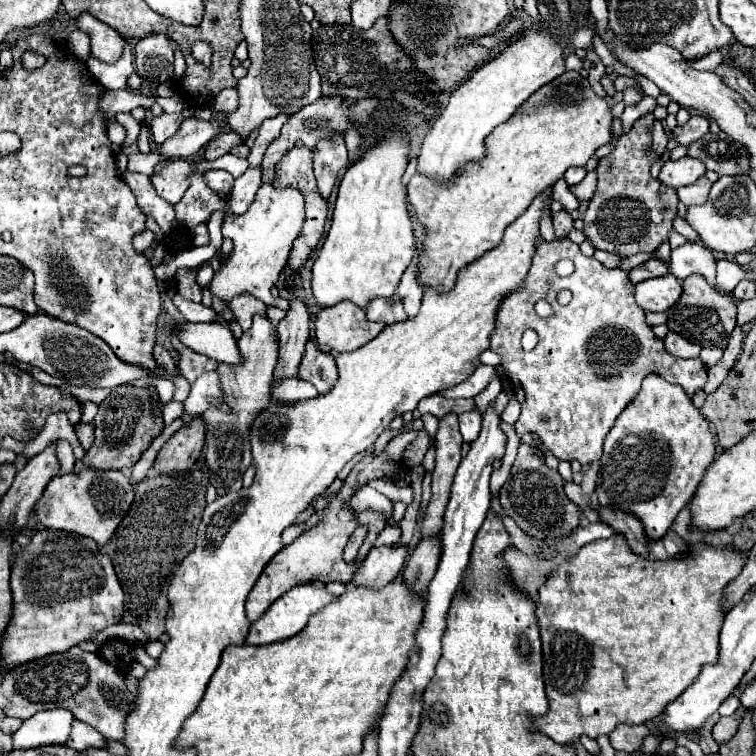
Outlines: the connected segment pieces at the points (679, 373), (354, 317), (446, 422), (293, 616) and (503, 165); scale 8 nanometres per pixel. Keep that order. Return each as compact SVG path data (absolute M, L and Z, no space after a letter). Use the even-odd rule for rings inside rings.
M566 237L550 243L542 241L536 247L536 255L522 285L508 293L498 307L494 331L490 335L490 349L502 357L500 365L504 367L506 377L512 381L512 391L522 405L520 419L516 421L516 433L522 435L534 431L558 459L578 459L582 465L590 465L602 457L604 437L612 429L622 409L640 391L640 383L648 373L658 373L668 383L684 387L690 397L694 391L704 389L706 383L706 367L700 359L678 359L670 355L664 349L662 339L658 339L646 325L644 311L634 301L634 285L630 283L628 273L622 269L608 269L594 257L582 255L578 245L570 243ZM560 259L574 261L576 271L568 277L558 277L554 265ZM560 289L572 291L572 301L566 307L556 303L556 293ZM538 299L546 299L552 305L552 317L542 319L534 313L534 303ZM524 329L534 329L540 335L538 345L528 353L520 345Z
M340 301L334 307L320 309L316 315L316 339L320 345L336 349L338 353L354 351L372 341L384 323L368 321L366 313L354 303Z
M448 413L440 417L436 433L436 467L432 473L432 499L426 507L426 517L422 521L422 537L438 535L442 531L444 509L450 499L450 487L454 473L460 463L462 435L458 431L458 415Z
M298 585L294 589L290 589L288 593L284 593L280 599L276 599L270 609L266 609L266 613L252 623L248 635L246 635L246 643L248 645L268 645L268 643L274 643L274 641L282 641L282 639L288 639L288 637L294 637L296 633L300 633L306 623L308 623L308 617L314 615L318 609L326 607L330 601L334 601L336 597L330 595L326 589L322 587L314 587L314 585Z
M566 71L556 77L552 83L544 85L536 91L518 111L496 127L492 135L486 137L488 155L478 165L468 165L466 171L456 179L450 187L438 187L432 179L416 173L406 189L408 201L414 207L418 219L426 225L428 237L418 251L418 281L422 285L438 287L440 291L448 291L460 267L476 261L482 253L494 249L504 229L528 209L528 205L548 187L552 187L568 167L584 167L586 161L594 155L594 151L612 139L612 113L610 105L604 97L598 97L590 87L588 79L576 71Z

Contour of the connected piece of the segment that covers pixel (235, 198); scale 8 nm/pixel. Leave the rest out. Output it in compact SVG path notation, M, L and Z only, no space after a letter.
M258 167L256 169L248 169L242 177L236 179L234 191L232 191L230 199L228 199L228 209L232 213L240 213L242 215L248 209L250 201L254 199L258 187L260 187L260 169Z

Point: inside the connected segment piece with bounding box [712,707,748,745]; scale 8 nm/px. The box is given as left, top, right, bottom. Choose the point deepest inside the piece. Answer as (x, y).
(723, 730)

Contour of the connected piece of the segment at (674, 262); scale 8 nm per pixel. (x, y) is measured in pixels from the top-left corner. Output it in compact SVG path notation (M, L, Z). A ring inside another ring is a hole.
M686 243L674 249L668 267L670 273L678 279L686 279L688 275L700 273L708 279L708 283L714 283L716 277L716 257L708 247L700 243Z

